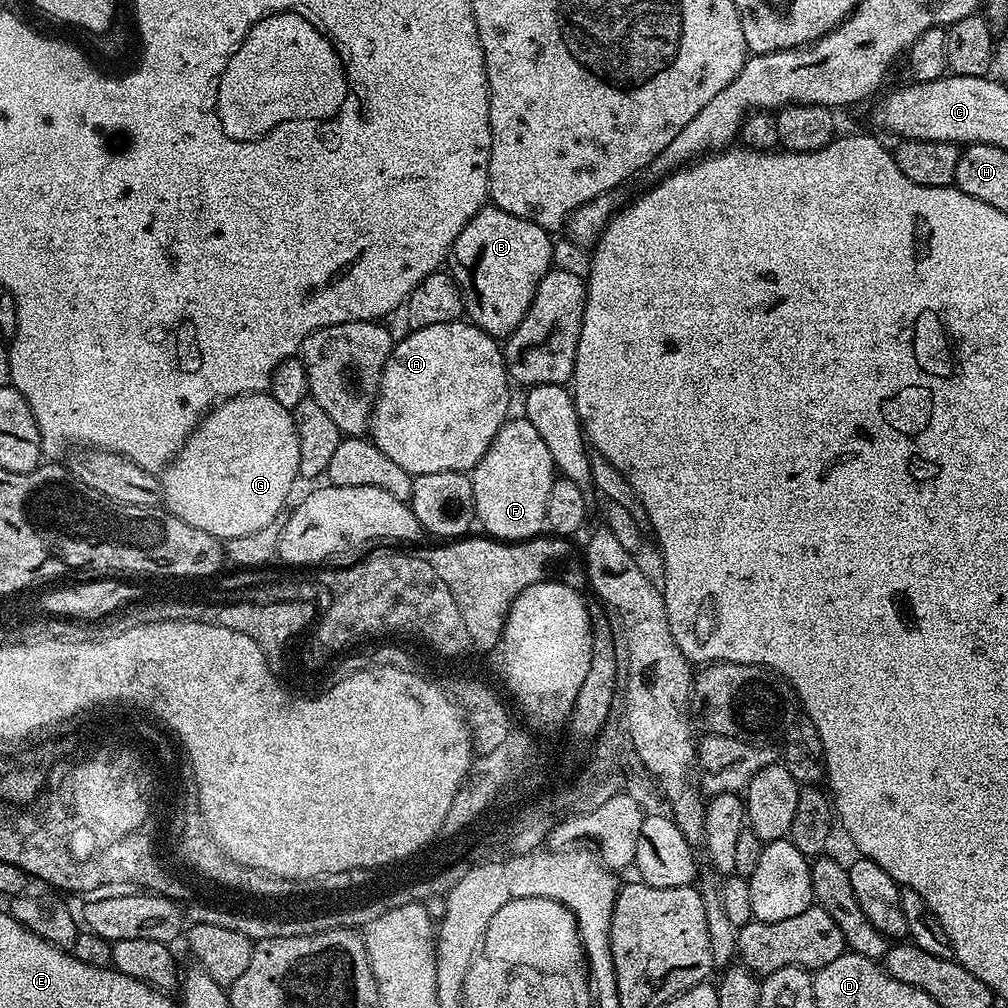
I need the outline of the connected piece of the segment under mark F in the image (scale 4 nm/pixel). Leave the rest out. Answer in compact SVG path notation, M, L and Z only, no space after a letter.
M505 420L470 475L476 518L479 527L484 527L489 537L505 542L523 542L545 531L546 502L558 473L546 442L542 442L538 430L534 430L528 420Z

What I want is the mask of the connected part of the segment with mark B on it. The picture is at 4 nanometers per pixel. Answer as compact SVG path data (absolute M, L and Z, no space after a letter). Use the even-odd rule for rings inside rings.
M485 206L478 210L478 214L468 216L463 221L450 253L451 259L456 259L456 265L450 268L450 274L460 285L467 319L491 336L506 338L510 335L518 322L526 318L526 310L530 310L530 302L534 302L538 282L542 282L548 269L553 267L553 243L553 237L542 226L495 206Z

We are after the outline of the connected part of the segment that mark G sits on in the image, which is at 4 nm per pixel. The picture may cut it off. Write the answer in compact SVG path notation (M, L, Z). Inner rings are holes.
M248 392L244 396L230 396L220 401L208 415L200 421L200 427L196 428L188 436L188 441L180 448L180 453L168 463L162 472L162 500L167 511L172 515L182 518L182 522L190 522L190 526L198 526L198 530L206 530L206 534L220 537L227 542L238 538L242 534L254 534L254 530L262 530L262 526L277 523L280 511L285 511L284 503L292 492L296 480L300 476L300 435L296 432L296 417L291 411L284 409L275 401L268 392Z

